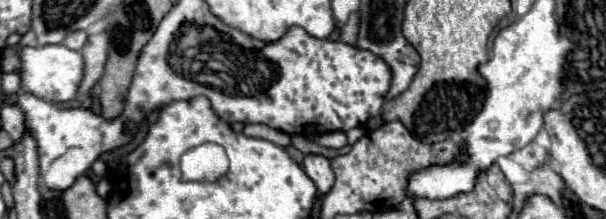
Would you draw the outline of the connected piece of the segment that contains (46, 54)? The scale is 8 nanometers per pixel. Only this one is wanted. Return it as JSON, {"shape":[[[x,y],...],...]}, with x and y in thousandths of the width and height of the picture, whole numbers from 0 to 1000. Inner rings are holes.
{"shape":[[[102,201],[43,219],[43,274],[36,274],[36,411],[59,429],[83,466],[112,466],[129,438],[129,402],[139,347],[135,247]]]}

